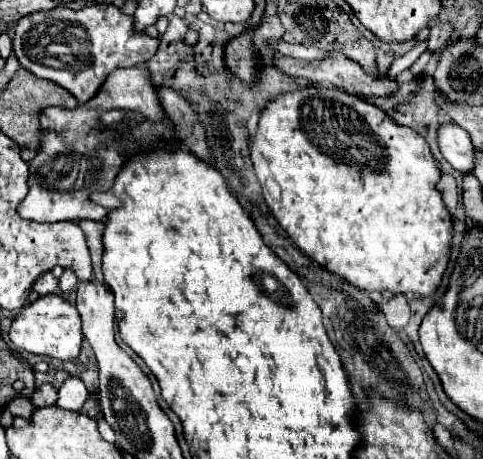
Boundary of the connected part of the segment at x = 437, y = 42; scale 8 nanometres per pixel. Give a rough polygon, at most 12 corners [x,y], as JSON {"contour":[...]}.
{"contour":[[446,23],[432,25],[426,51],[444,49],[454,31]]}

